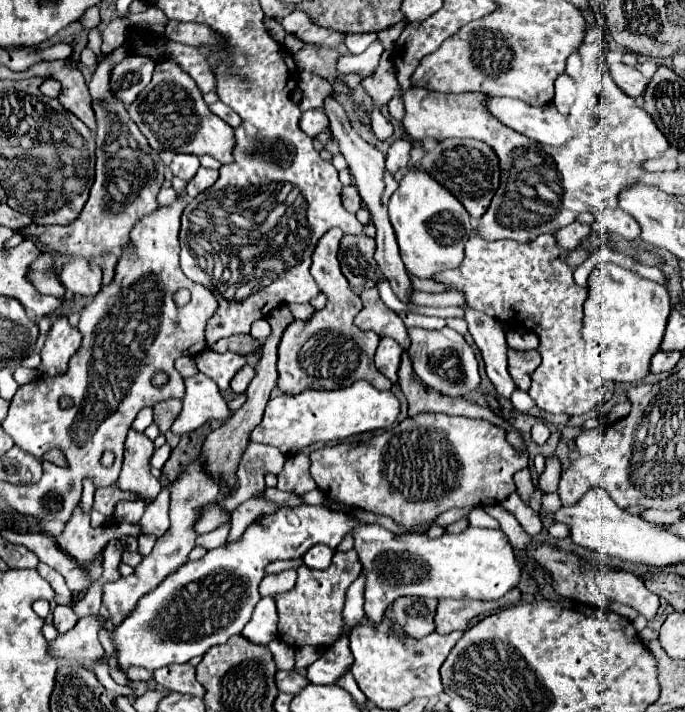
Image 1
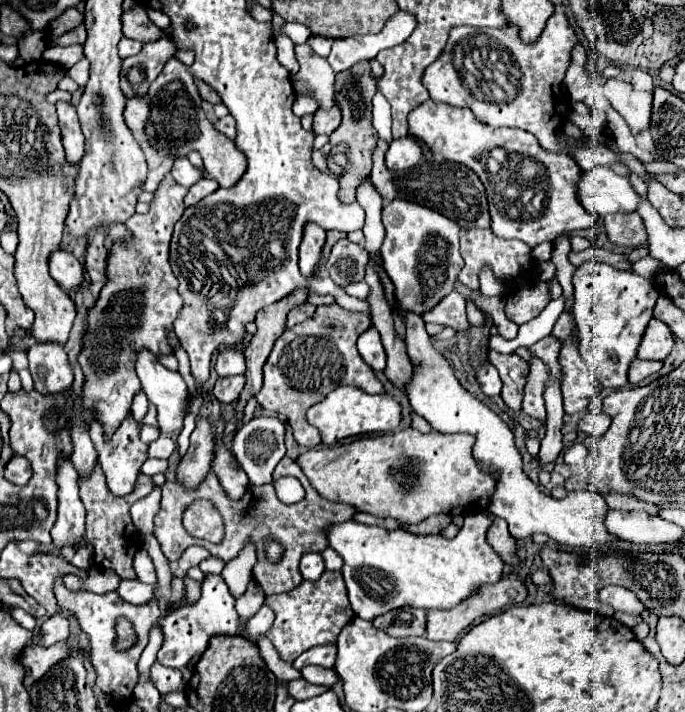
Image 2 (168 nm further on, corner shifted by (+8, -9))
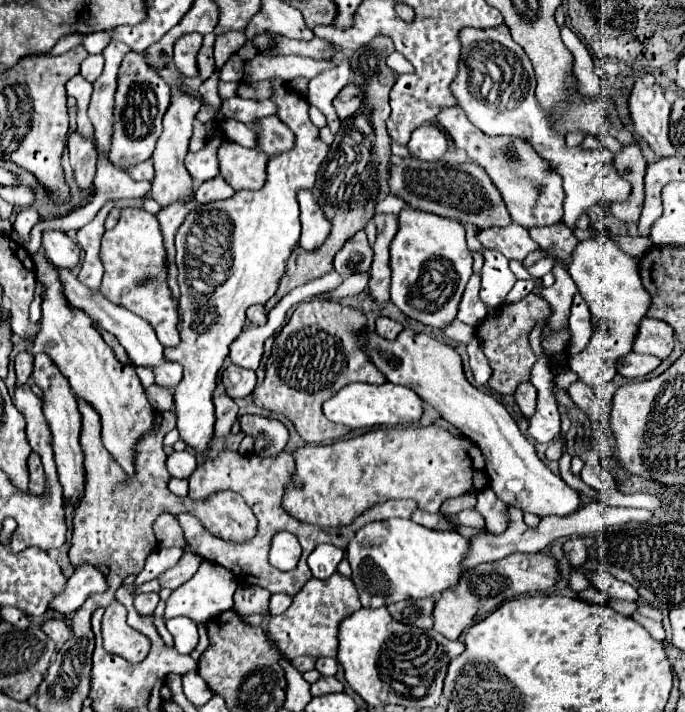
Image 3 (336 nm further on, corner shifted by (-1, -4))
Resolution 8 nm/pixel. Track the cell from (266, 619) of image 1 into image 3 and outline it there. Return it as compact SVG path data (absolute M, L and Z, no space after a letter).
M278 593L278 595L272 595L270 597L270 615L280 615L284 613L292 603L292 597L290 595L284 595L284 593Z

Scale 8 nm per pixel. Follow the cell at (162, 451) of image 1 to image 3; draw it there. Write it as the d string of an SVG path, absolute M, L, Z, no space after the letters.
M182 451L182 453L172 453L168 459L166 459L166 467L170 471L170 475L174 477L180 477L180 479L188 479L192 475L192 471L196 469L196 457L188 451Z

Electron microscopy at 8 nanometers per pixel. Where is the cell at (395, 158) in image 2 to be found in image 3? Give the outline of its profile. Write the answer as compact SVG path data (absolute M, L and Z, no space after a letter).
M424 123L412 133L406 147L410 157L432 161L432 159L440 159L446 153L448 143L444 133L434 123Z

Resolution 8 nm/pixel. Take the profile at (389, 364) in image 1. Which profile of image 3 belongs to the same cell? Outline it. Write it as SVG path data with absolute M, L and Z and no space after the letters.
M378 317L374 331L376 331L380 337L384 337L384 339L394 341L394 339L398 337L398 333L402 331L402 325L396 323L396 321L392 321L392 319L388 319L388 317Z

